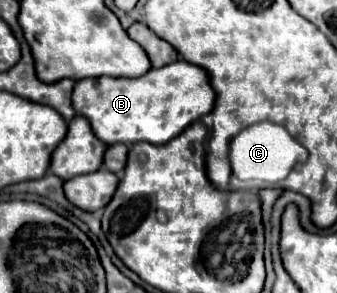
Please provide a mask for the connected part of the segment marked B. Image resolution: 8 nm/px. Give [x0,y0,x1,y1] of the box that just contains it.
[72,59,216,145]

